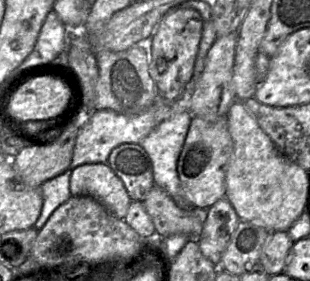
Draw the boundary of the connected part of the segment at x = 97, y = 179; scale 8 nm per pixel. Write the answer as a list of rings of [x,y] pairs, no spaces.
[[[107,163],[83,164],[70,177],[71,196],[90,196],[119,219],[124,219],[131,199],[123,182]]]

